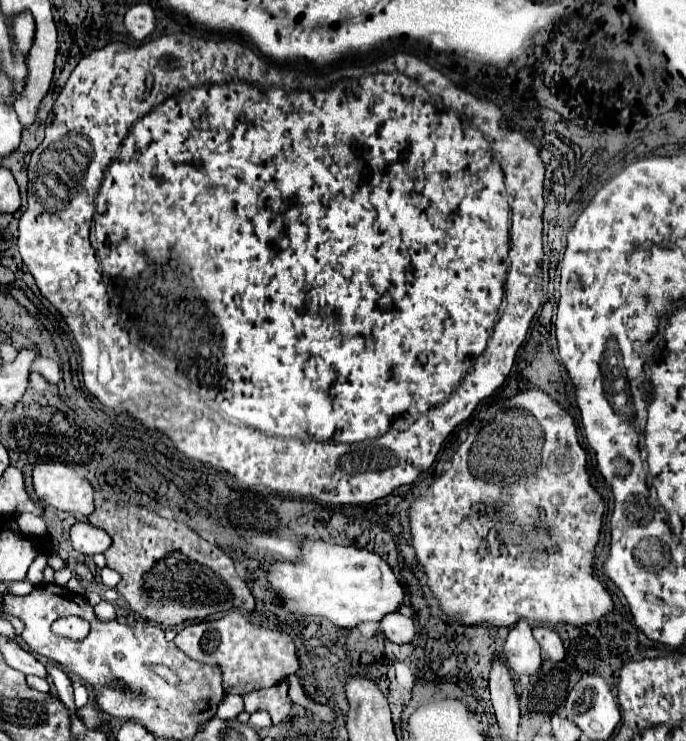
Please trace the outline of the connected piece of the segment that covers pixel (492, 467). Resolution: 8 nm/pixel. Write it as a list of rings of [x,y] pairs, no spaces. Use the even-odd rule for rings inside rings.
[[[528,390],[528,392],[522,392],[522,394],[514,396],[514,398],[510,398],[510,400],[504,400],[500,404],[490,406],[484,412],[480,432],[476,435],[469,435],[467,440],[460,444],[456,450],[456,454],[447,463],[445,463],[444,459],[441,459],[436,465],[435,471],[420,483],[423,483],[422,494],[412,504],[412,508],[410,508],[410,528],[412,528],[412,540],[414,540],[412,544],[416,548],[418,562],[426,570],[428,586],[434,592],[434,596],[438,598],[442,612],[450,620],[458,620],[458,622],[462,622],[466,626],[470,626],[470,624],[512,626],[514,622],[526,618],[530,624],[536,624],[538,622],[542,626],[546,626],[546,624],[558,624],[558,622],[568,622],[568,624],[574,624],[574,626],[582,626],[582,624],[600,620],[606,612],[612,610],[612,598],[610,598],[610,594],[594,578],[594,572],[592,572],[592,556],[594,556],[594,546],[596,546],[598,536],[600,536],[604,502],[596,494],[596,490],[590,486],[586,451],[578,441],[572,416],[568,412],[564,412],[544,392],[540,392],[540,390]],[[502,512],[510,512],[512,520],[510,522],[502,520],[500,518]]]

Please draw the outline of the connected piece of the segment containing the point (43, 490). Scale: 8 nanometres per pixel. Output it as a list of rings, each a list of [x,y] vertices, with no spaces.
[[[38,464],[32,472],[34,490],[40,500],[64,512],[90,516],[94,512],[94,488],[88,480],[78,478],[64,464]]]

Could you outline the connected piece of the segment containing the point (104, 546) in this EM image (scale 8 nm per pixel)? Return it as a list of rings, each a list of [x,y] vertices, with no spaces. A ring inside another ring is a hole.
[[[76,522],[70,530],[70,542],[76,552],[84,556],[94,556],[98,552],[106,552],[112,544],[112,538],[90,522]]]

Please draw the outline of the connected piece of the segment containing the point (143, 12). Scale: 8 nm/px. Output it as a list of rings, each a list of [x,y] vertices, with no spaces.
[[[136,4],[132,6],[126,16],[124,16],[124,24],[128,34],[132,34],[138,42],[146,40],[154,28],[156,28],[156,16],[150,4]]]

